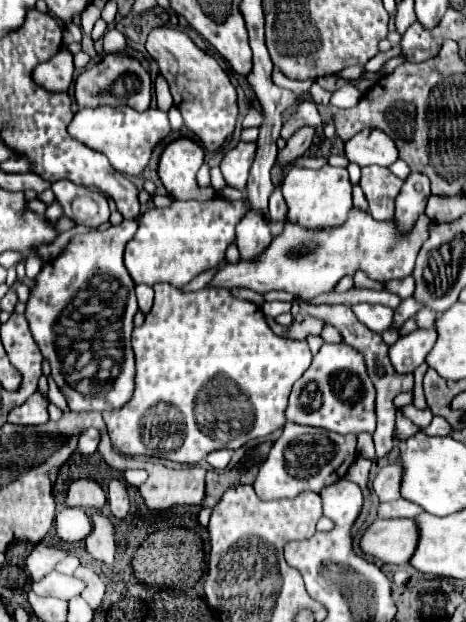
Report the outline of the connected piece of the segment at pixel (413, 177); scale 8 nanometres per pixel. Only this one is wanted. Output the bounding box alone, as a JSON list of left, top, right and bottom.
[394,173,430,231]

